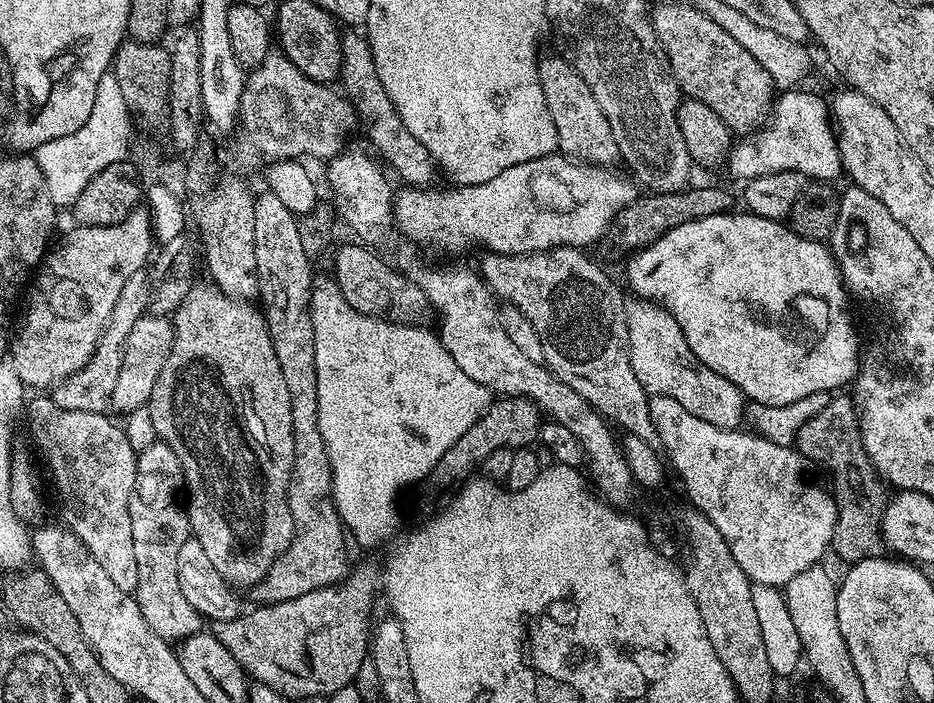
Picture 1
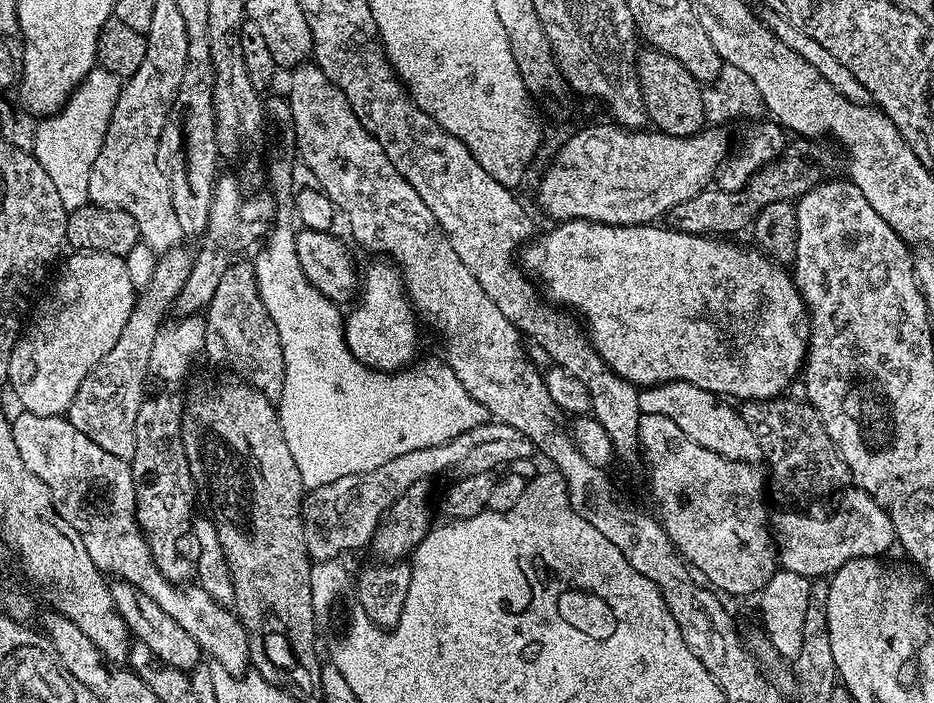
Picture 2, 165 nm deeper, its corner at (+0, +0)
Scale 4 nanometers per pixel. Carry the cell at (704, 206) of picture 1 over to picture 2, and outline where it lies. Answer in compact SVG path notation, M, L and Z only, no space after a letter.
M796 138L793 141L793 144L791 141L785 147L783 154L778 159L760 168L750 178L750 182L746 186L742 186L742 190L727 192L721 188L713 187L711 190L699 192L694 198L690 198L686 202L678 202L678 206L674 206L668 211L667 227L671 228L673 232L685 232L695 236L710 236L713 238L719 237L721 234L728 234L724 232L740 232L743 228L745 231L751 229L753 222L758 218L758 214L762 214L762 210L766 210L766 206L770 206L770 202L795 201L801 196L805 196L811 188L817 188L819 184L839 177L845 171L846 160L839 147L828 142L821 142L816 138Z

